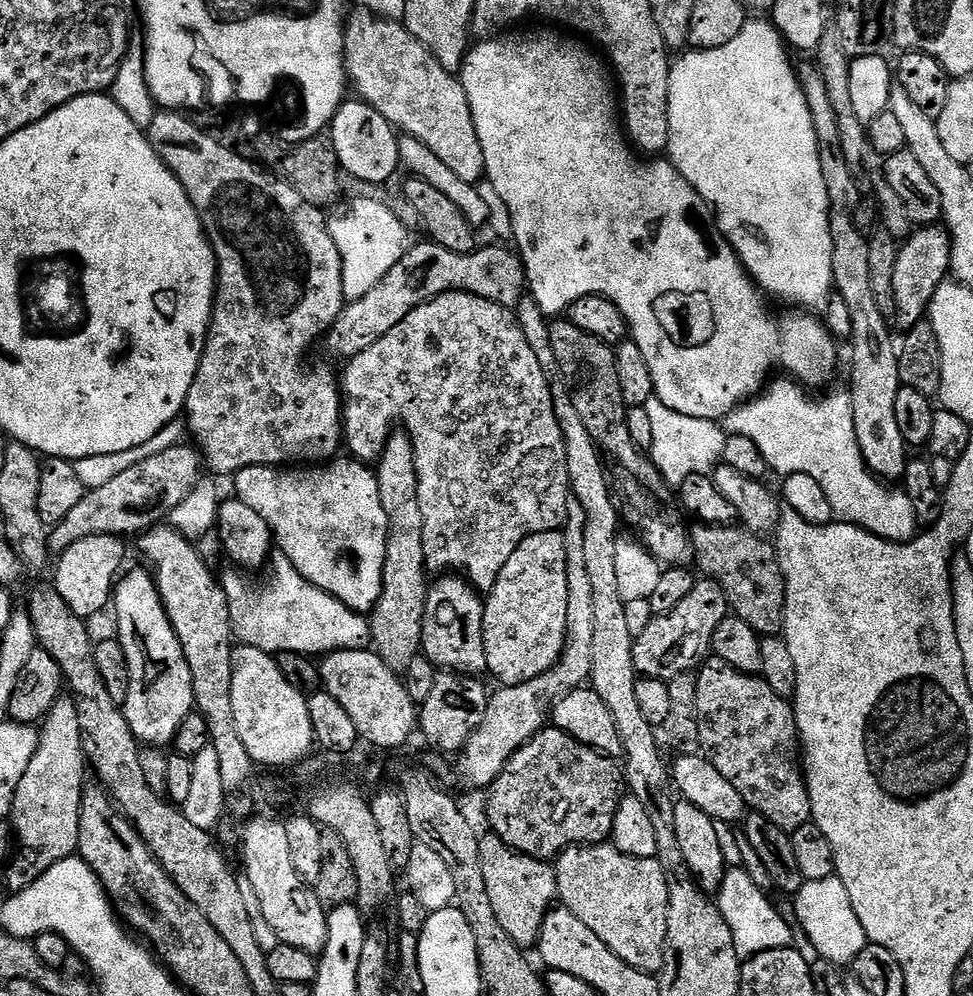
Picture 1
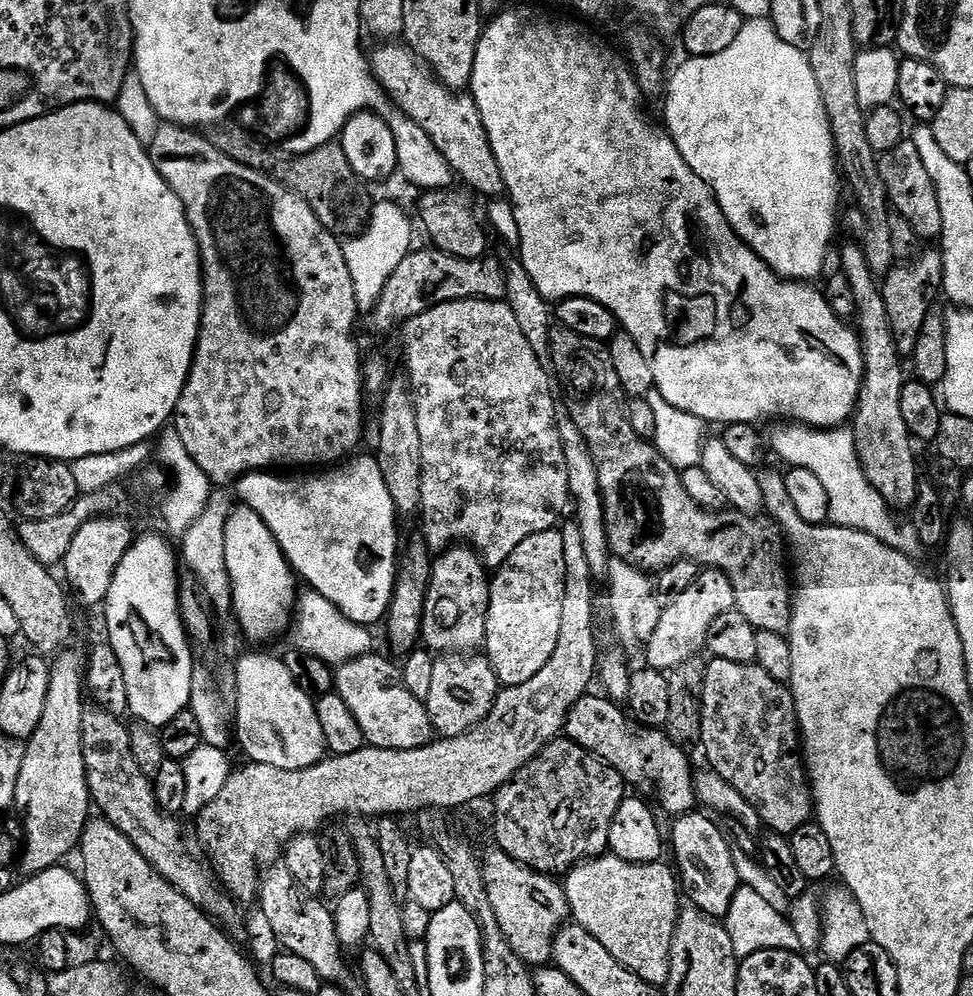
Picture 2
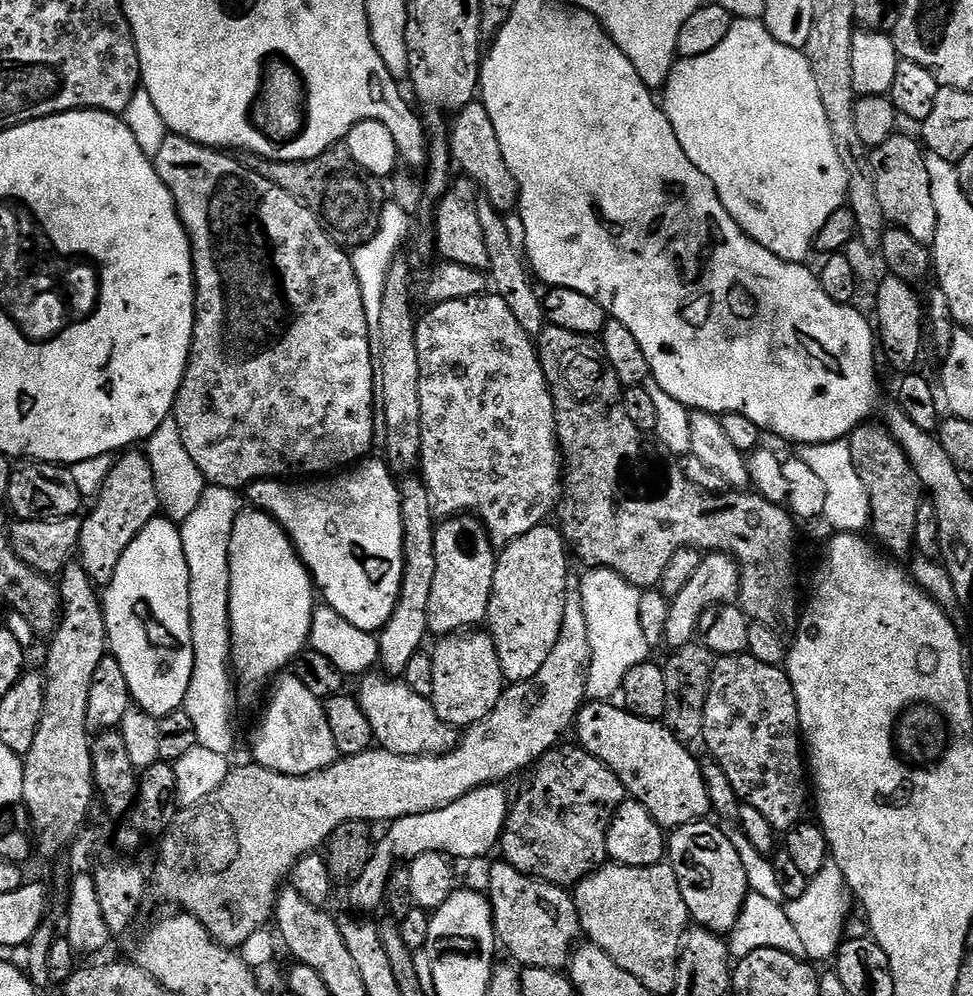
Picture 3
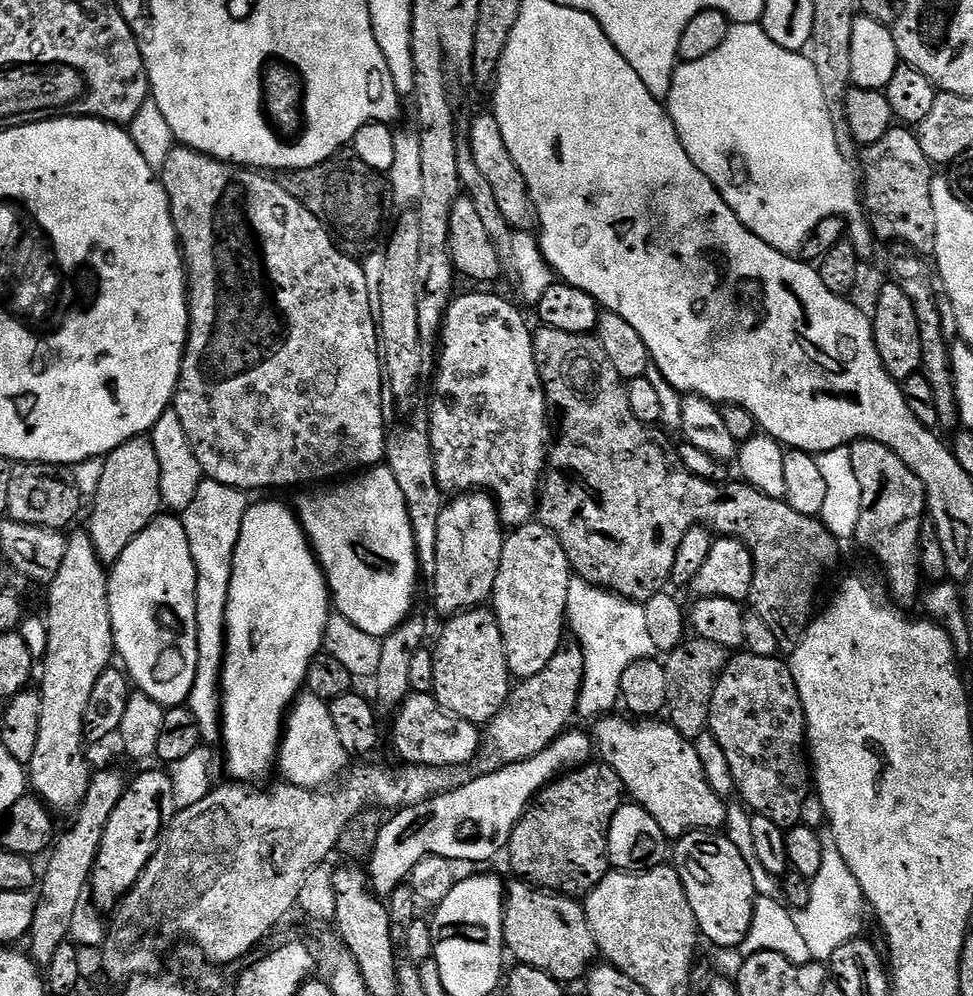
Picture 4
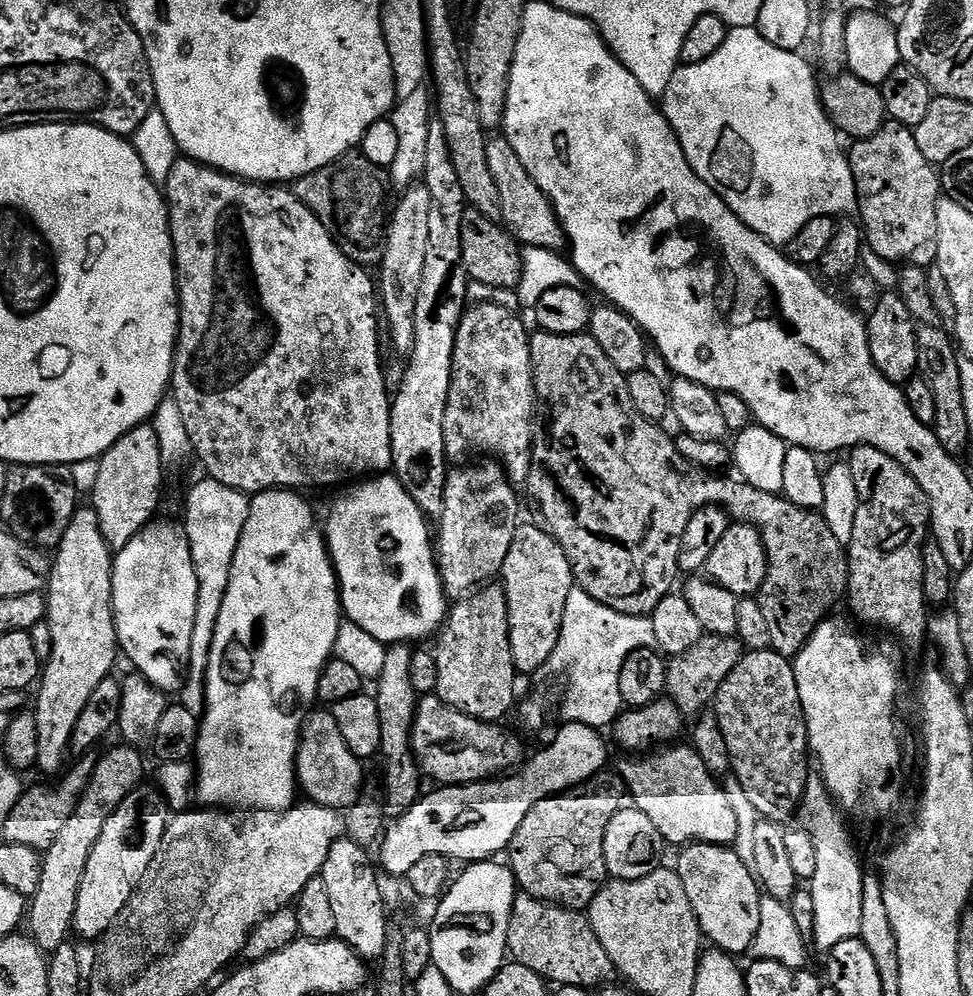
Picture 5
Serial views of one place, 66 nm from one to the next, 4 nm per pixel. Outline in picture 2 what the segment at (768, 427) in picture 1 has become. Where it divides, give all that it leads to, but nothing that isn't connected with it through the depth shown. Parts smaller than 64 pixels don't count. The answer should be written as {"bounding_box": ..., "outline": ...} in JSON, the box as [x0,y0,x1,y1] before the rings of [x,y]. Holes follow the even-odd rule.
{"bounding_box":[770,422,928,563],"outline":[[[784,422],[781,428],[770,432],[770,448],[777,452],[788,468],[799,468],[811,478],[822,481],[819,491],[830,505],[830,520],[838,528],[863,528],[866,534],[890,538],[891,549],[898,550],[916,563],[921,563],[928,549],[918,536],[911,519],[895,520],[893,509],[866,478],[854,446],[851,427],[810,428],[795,422]]]}

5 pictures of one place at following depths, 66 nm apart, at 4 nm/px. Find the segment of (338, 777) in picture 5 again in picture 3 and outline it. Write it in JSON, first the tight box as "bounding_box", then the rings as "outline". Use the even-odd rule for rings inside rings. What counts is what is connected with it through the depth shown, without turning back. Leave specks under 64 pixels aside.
{"bounding_box":[251,674,338,776],"outline":[[[295,674],[281,675],[276,682],[276,689],[264,708],[264,717],[252,740],[251,759],[278,774],[313,776],[323,768],[329,768],[338,758],[334,734],[330,734],[330,722],[326,722],[324,701],[314,698]]]}

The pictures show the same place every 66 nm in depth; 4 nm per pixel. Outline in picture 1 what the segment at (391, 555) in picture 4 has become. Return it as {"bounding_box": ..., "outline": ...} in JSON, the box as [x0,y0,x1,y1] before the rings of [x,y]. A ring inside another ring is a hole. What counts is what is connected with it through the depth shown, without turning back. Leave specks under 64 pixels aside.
{"bounding_box":[235,458,388,614],"outline":[[[355,458],[340,459],[333,459],[323,466],[304,466],[299,470],[289,470],[284,466],[250,466],[236,473],[235,495],[246,502],[250,510],[262,514],[266,526],[272,532],[275,547],[284,552],[286,558],[290,558],[302,578],[326,594],[338,598],[352,611],[368,614],[375,608],[382,594],[388,519],[386,510],[382,510],[382,498],[378,498],[375,471],[367,463]]]}

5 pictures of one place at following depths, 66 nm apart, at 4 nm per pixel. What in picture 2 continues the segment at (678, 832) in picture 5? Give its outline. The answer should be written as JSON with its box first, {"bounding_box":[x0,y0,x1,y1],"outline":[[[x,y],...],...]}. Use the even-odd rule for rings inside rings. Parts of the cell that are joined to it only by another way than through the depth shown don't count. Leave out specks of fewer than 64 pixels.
{"bounding_box":[564,694,698,817],"outline":[[[589,694],[574,702],[564,723],[567,739],[618,770],[625,785],[632,786],[649,780],[656,787],[656,796],[660,799],[661,806],[669,812],[669,817],[684,816],[693,811],[698,801],[694,767],[684,753],[687,751],[675,744],[668,737],[667,731],[645,728],[633,722],[629,713],[617,701],[608,699],[607,695],[599,695]]]}

